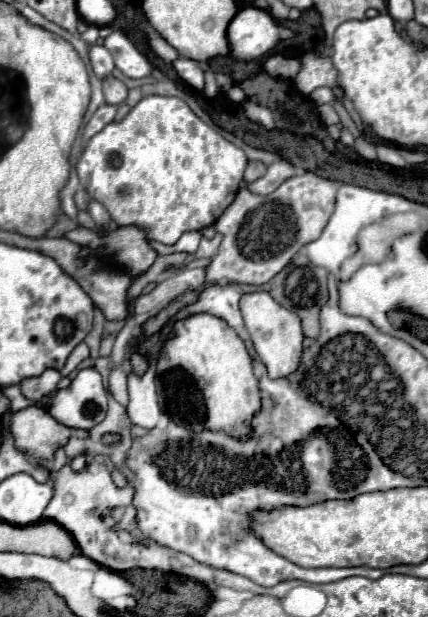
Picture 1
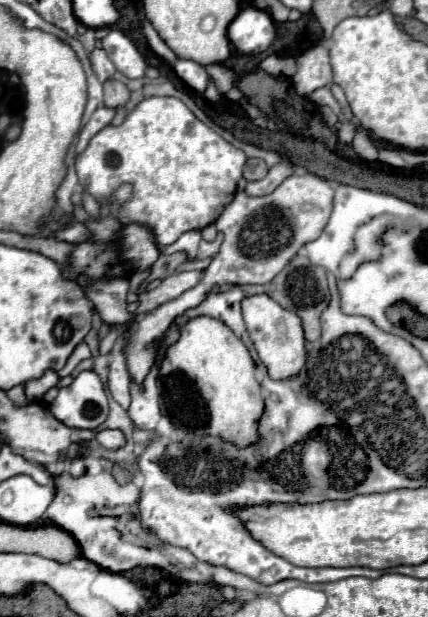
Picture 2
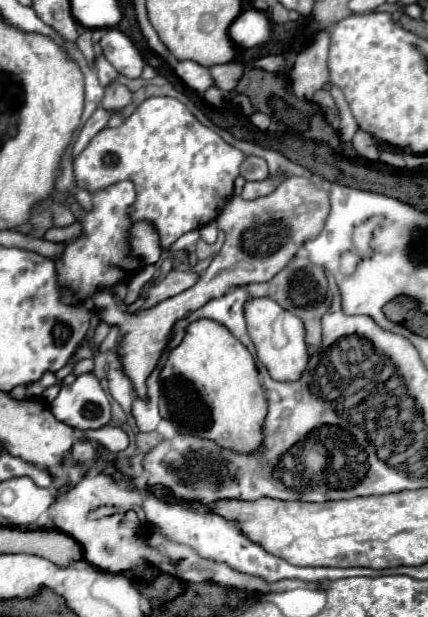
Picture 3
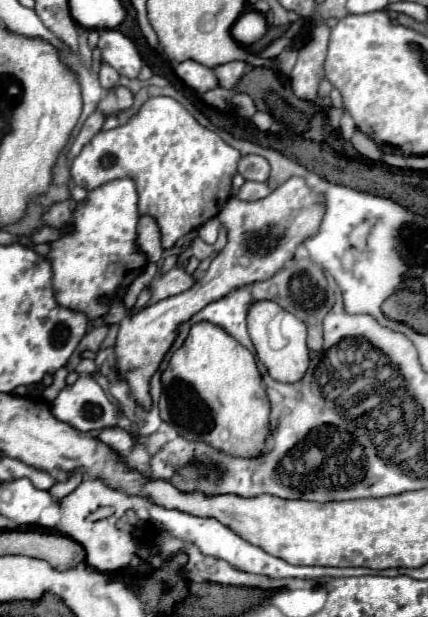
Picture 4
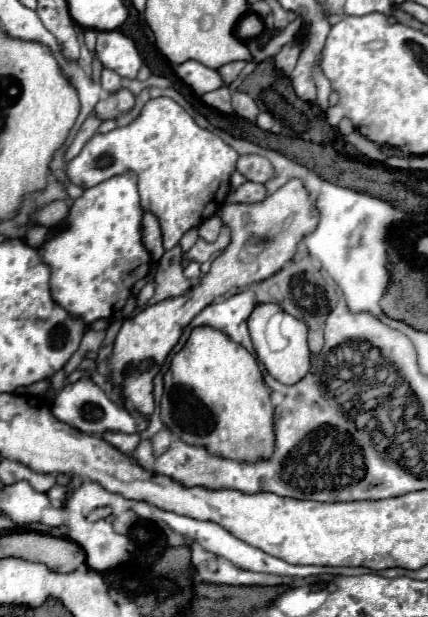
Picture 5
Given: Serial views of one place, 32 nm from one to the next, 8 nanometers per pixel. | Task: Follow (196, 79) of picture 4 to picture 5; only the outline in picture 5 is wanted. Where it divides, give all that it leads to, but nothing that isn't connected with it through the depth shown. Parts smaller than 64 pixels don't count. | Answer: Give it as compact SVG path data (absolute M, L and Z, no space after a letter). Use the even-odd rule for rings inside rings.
M188 60L188 62L180 64L180 66L176 66L176 74L178 74L198 96L228 86L228 84L224 82L224 78L220 76L218 70L212 70L212 68L200 64L200 62L194 62L194 60Z

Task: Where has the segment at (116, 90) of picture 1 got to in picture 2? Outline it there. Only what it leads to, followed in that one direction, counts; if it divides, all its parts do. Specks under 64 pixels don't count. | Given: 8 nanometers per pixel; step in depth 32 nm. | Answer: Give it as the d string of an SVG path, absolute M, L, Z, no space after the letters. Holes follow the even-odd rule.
M108 80L104 84L104 106L110 108L120 108L130 100L130 90L118 82L118 80Z

